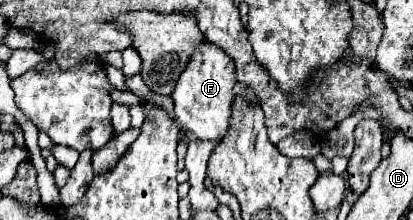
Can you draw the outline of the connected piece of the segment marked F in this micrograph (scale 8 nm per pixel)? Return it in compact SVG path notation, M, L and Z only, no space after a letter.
M202 43L198 51L192 55L190 65L180 75L176 89L172 93L176 121L196 139L220 141L230 131L230 117L234 105L234 85L236 85L236 69L234 61L220 49L210 43Z

